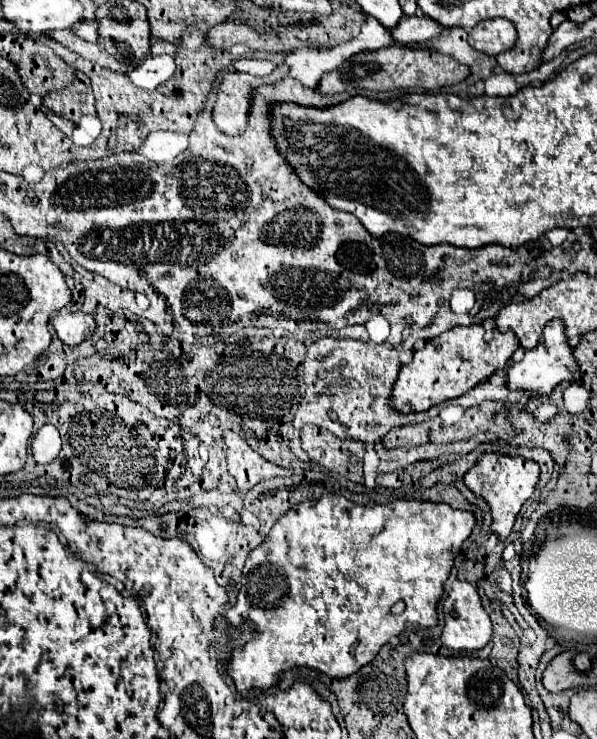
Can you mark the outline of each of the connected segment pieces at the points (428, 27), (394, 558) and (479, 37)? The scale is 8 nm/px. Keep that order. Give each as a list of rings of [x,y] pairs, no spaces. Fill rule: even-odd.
[[[404,15],[402,21],[398,21],[398,25],[391,29],[391,33],[394,39],[402,45],[418,45],[418,43],[424,43],[424,41],[440,35],[442,27],[430,17]]]
[[[328,495],[328,497],[318,499],[316,503],[300,503],[298,507],[290,509],[286,515],[282,515],[274,523],[268,537],[256,549],[250,551],[250,555],[246,559],[246,565],[242,569],[242,585],[240,585],[236,603],[234,603],[232,609],[228,609],[224,613],[228,629],[238,629],[242,623],[252,623],[252,631],[254,631],[250,641],[246,641],[244,645],[232,649],[232,657],[230,657],[228,667],[226,667],[226,673],[232,677],[232,681],[236,685],[236,691],[240,695],[246,695],[250,689],[266,691],[266,689],[270,689],[272,685],[276,685],[280,681],[282,673],[286,673],[290,669],[296,669],[296,667],[310,667],[310,669],[316,669],[320,673],[326,673],[328,677],[344,679],[344,677],[350,677],[350,675],[358,673],[364,665],[368,665],[378,655],[380,647],[386,645],[398,633],[402,633],[406,629],[434,627],[438,623],[436,605],[438,605],[438,599],[442,597],[444,581],[450,575],[456,553],[460,551],[462,543],[472,533],[474,523],[476,523],[476,519],[474,519],[474,515],[470,511],[456,511],[446,503],[430,503],[430,501],[394,501],[390,505],[362,507],[362,505],[356,505],[356,503],[348,501],[348,499]],[[398,601],[404,601],[406,609],[400,615],[392,615],[390,607],[394,603],[398,603]]]
[[[486,19],[480,21],[468,37],[468,43],[486,55],[498,55],[510,49],[516,41],[516,29],[508,19]]]

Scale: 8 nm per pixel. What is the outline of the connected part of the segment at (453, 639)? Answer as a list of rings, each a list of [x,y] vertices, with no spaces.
[[[454,581],[452,591],[450,591],[448,599],[444,601],[444,617],[446,617],[446,627],[444,627],[442,637],[440,637],[444,647],[454,649],[454,651],[460,651],[460,649],[476,651],[476,649],[482,649],[490,641],[490,635],[492,635],[490,617],[484,611],[476,589],[470,583]]]

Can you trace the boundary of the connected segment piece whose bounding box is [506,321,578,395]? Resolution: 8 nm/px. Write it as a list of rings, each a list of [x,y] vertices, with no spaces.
[[[550,321],[542,331],[542,339],[538,341],[538,347],[526,351],[522,361],[514,363],[508,369],[506,387],[512,389],[512,391],[528,391],[528,393],[534,393],[534,395],[550,395],[556,385],[560,385],[564,381],[572,381],[576,371],[578,371],[578,363],[572,357],[572,349],[566,341],[562,321]]]

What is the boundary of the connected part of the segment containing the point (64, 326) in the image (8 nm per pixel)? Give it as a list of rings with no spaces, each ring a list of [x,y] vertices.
[[[82,311],[78,313],[58,313],[52,319],[52,327],[60,341],[66,345],[80,345],[96,327],[92,315],[86,315]]]

